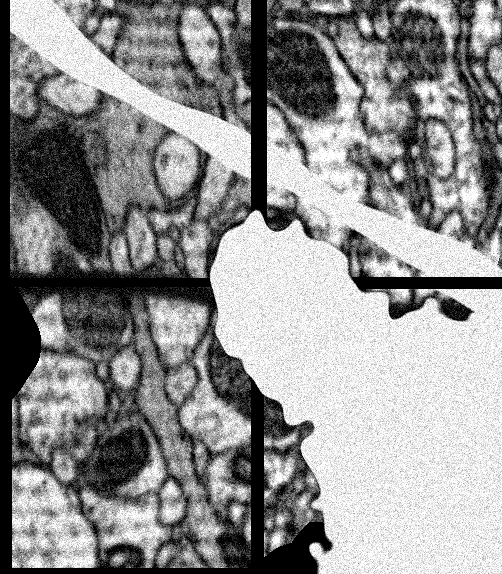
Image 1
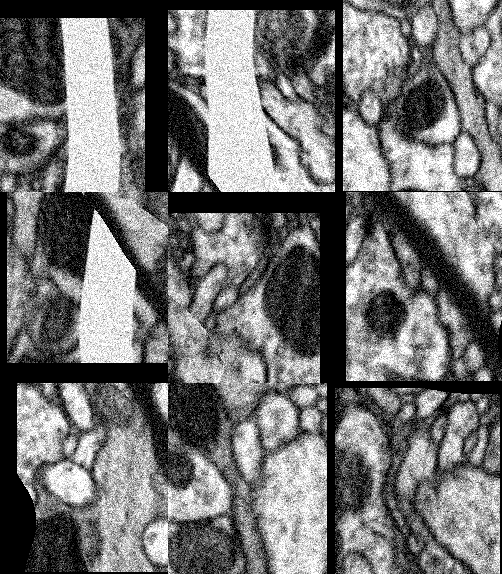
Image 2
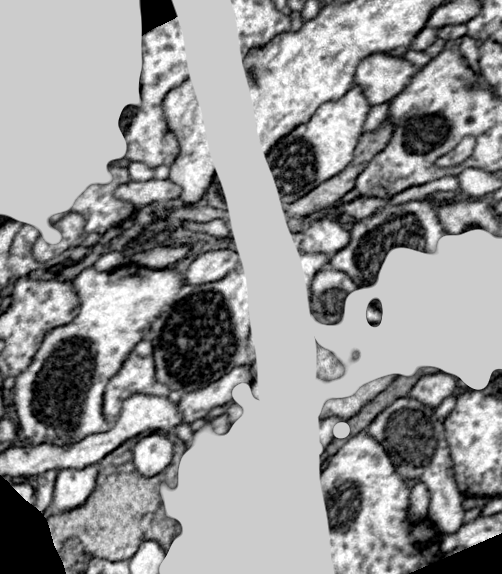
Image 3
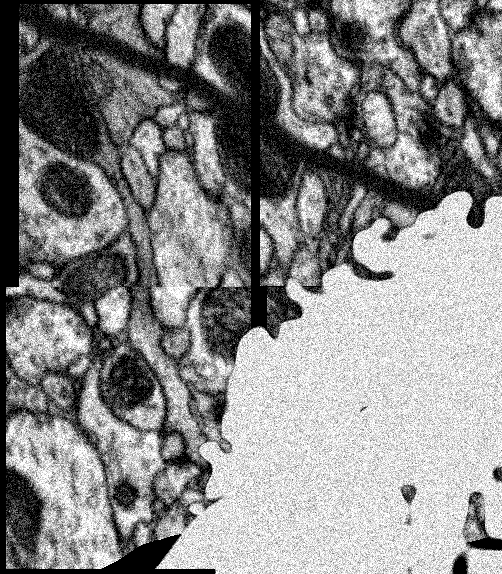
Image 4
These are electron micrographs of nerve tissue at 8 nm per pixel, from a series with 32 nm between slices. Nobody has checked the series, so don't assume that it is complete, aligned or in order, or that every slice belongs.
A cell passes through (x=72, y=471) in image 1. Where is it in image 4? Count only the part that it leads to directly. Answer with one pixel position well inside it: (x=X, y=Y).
(x=59, y=388)

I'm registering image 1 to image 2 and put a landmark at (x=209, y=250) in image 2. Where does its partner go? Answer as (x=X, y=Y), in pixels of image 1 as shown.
(x=443, y=197)

